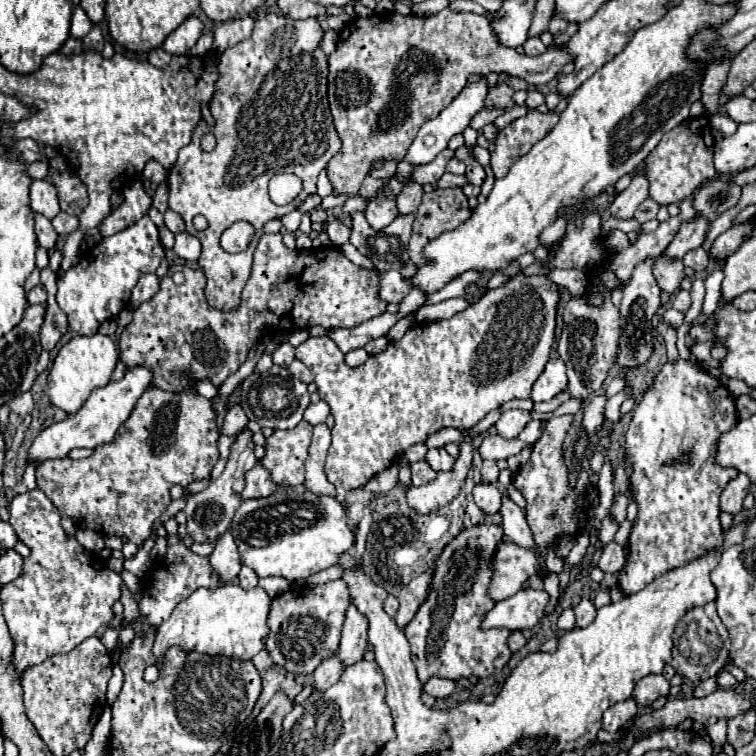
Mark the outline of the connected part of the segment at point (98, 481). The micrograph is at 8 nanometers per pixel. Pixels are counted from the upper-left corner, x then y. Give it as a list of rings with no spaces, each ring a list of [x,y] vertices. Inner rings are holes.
[[[196,380],[180,392],[166,392],[150,386],[130,418],[118,428],[112,444],[98,446],[92,456],[84,460],[44,460],[36,466],[38,488],[54,502],[62,516],[70,516],[78,528],[92,528],[100,534],[114,534],[128,542],[142,544],[150,534],[154,522],[164,514],[170,504],[170,488],[174,484],[186,486],[194,480],[208,478],[214,464],[218,462],[218,422],[214,402],[198,394]]]

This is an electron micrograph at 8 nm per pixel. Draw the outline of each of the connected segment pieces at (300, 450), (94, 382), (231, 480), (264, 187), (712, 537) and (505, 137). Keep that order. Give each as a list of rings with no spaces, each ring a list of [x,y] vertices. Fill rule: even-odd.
[[[302,420],[292,430],[274,430],[266,438],[266,454],[260,464],[270,472],[272,480],[282,486],[304,484],[304,462],[308,458],[308,446],[312,440],[312,426]]]
[[[102,334],[96,336],[74,336],[54,358],[52,370],[48,374],[48,398],[54,406],[62,408],[66,414],[74,414],[80,410],[90,392],[98,386],[106,386],[112,378],[114,366],[118,362],[116,344]]]
[[[244,430],[236,436],[236,442],[240,442],[240,454],[232,454],[226,462],[226,468],[220,478],[210,482],[210,486],[186,500],[186,516],[188,516],[188,534],[194,538],[194,542],[214,542],[220,534],[224,534],[230,528],[232,516],[236,508],[240,506],[242,498],[240,492],[244,490],[244,474],[254,466],[254,454],[252,448],[254,444],[250,442],[252,432]]]
[[[266,14],[258,18],[252,30],[252,36],[238,42],[236,46],[224,50],[220,54],[218,64],[218,80],[216,90],[210,100],[210,112],[214,118],[214,128],[204,120],[194,128],[192,142],[184,146],[178,154],[176,164],[170,168],[168,174],[168,188],[170,210],[178,212],[186,222],[186,232],[196,236],[202,244],[200,254],[200,268],[206,274],[206,300],[212,308],[222,312],[232,312],[240,306],[240,294],[250,278],[252,270],[252,254],[260,236],[264,234],[264,224],[272,218],[280,218],[294,208],[298,208],[306,196],[316,194],[316,180],[322,168],[326,168],[328,160],[340,150],[340,138],[332,124],[332,114],[328,108],[326,98],[326,76],[328,76],[328,62],[326,54],[320,50],[322,28],[318,20],[292,20],[278,14]],[[212,130],[218,138],[218,144],[212,152],[200,152],[200,134]],[[276,174],[296,174],[302,180],[302,192],[286,206],[276,206],[268,196],[268,182]],[[196,214],[206,216],[208,228],[196,230],[192,226],[192,218]],[[234,222],[250,222],[254,226],[254,238],[244,252],[230,254],[220,248],[222,232],[232,226]]]
[[[692,348],[688,350],[688,360],[678,358],[678,362],[666,362],[662,366],[658,376],[654,378],[654,384],[634,406],[628,424],[626,448],[634,464],[634,474],[630,482],[638,502],[638,516],[634,520],[628,540],[628,560],[618,580],[618,586],[624,594],[634,594],[644,586],[652,584],[664,572],[686,566],[712,550],[720,550],[724,544],[722,528],[718,522],[718,496],[724,490],[724,486],[738,476],[738,470],[722,468],[716,462],[716,452],[720,436],[738,424],[738,412],[728,388],[700,366],[696,356],[692,354]]]
[[[530,110],[528,116],[522,116],[508,124],[498,140],[495,150],[491,153],[491,168],[496,179],[508,174],[510,166],[520,160],[520,156],[528,154],[536,142],[540,142],[554,126],[558,124],[556,112],[540,114],[538,110]]]

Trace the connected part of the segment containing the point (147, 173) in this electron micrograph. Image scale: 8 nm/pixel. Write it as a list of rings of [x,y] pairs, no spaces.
[[[150,160],[150,162],[144,166],[144,172],[142,172],[142,176],[144,176],[146,180],[156,182],[156,184],[164,182],[164,180],[166,180],[166,174],[168,174],[168,170],[166,170],[160,162],[156,162],[156,160]]]

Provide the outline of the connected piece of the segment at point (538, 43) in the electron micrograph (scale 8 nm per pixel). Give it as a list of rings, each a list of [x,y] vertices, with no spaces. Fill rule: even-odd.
[[[534,36],[534,38],[528,38],[526,42],[524,42],[524,52],[528,54],[528,56],[538,56],[538,54],[542,54],[544,50],[546,50],[546,46],[542,44],[542,40],[538,38],[538,36]]]

